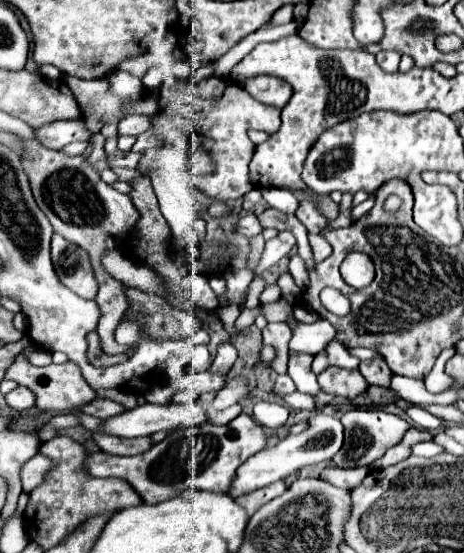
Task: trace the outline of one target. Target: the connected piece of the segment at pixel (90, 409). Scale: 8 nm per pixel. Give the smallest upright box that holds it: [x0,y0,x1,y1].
[82,397,124,419]

